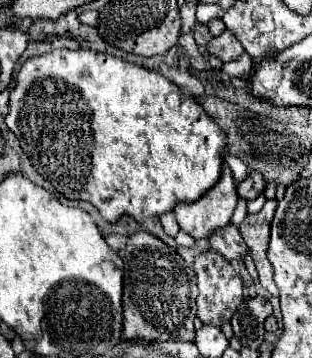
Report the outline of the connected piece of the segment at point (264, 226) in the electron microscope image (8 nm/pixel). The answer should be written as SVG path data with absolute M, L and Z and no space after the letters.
M271 198L263 204L263 208L257 214L247 214L245 220L239 224L239 232L249 246L257 272L259 272L259 284L271 294L277 296L277 286L273 282L273 268L267 260L269 250L269 232L271 232L271 218L277 208L277 198Z

